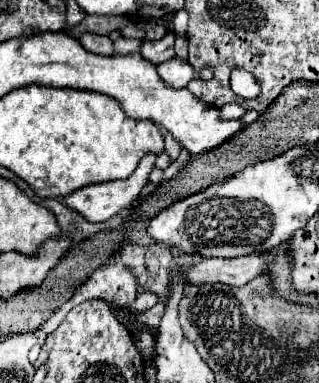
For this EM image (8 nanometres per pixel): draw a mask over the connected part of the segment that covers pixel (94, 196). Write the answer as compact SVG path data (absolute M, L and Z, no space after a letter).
M148 154L134 170L134 174L126 180L102 182L78 188L76 192L64 198L64 204L78 214L82 214L88 222L106 222L122 208L132 206L132 202L140 196L142 186L148 182L150 172L154 170L156 156Z

